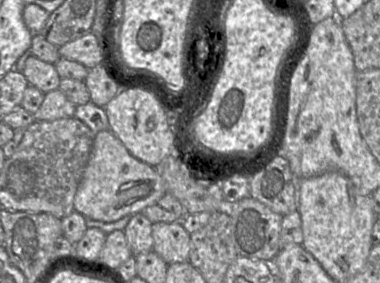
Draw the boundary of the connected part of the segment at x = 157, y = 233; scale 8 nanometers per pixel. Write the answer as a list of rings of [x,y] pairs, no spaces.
[[[181,221],[152,224],[153,249],[167,264],[188,262],[190,234]]]

